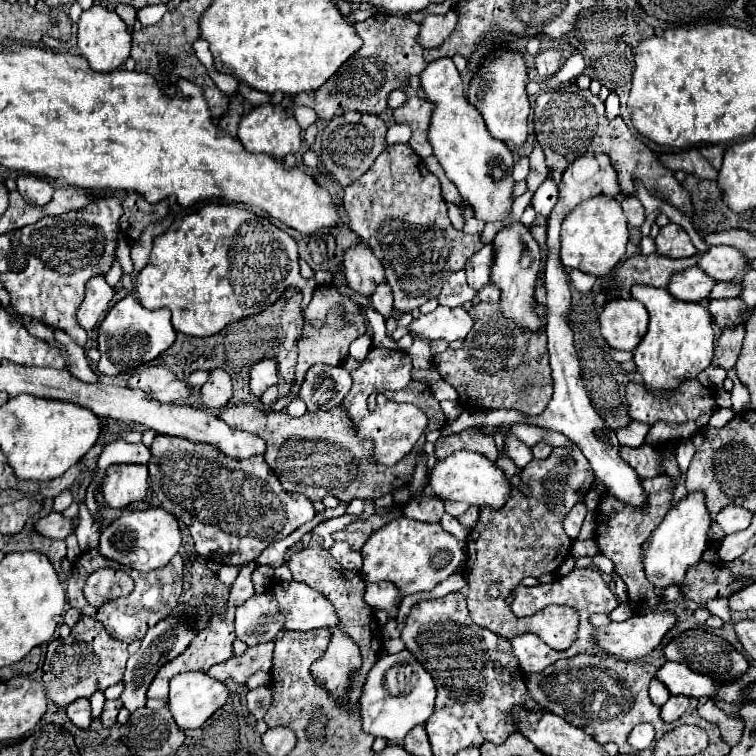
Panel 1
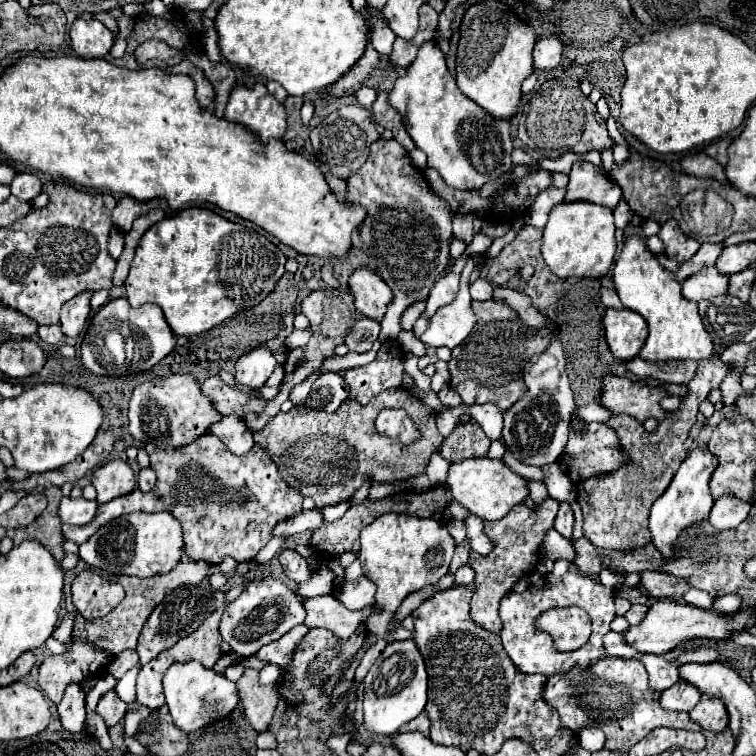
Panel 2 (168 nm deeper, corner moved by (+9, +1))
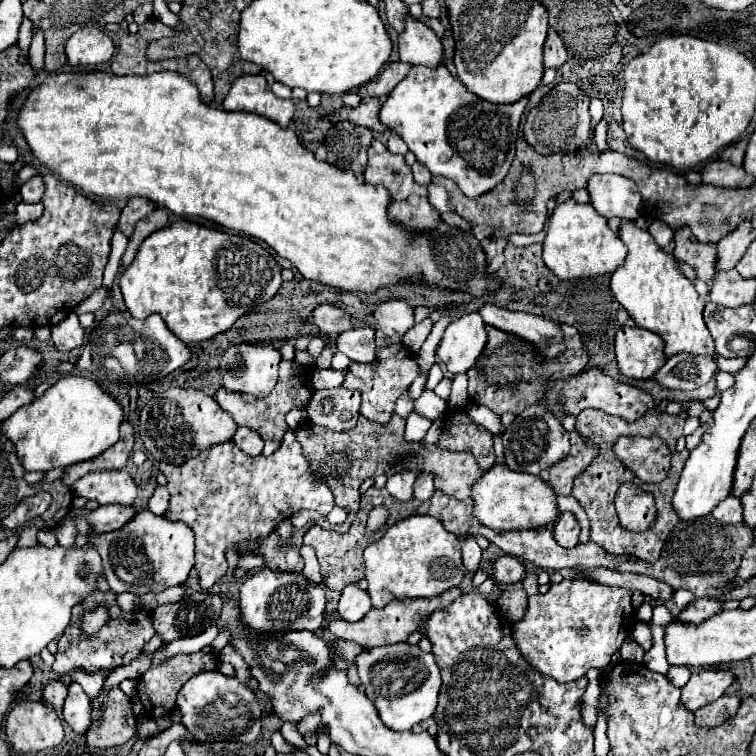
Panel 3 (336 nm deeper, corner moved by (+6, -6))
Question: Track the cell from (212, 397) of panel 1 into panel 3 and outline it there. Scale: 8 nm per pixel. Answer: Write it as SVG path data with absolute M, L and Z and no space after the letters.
M281 361L281 369L279 369L279 381L275 385L275 389L263 397L263 399L255 399L251 395L243 395L243 393L233 393L233 391L227 391L223 387L217 389L217 393L213 395L213 399L235 419L237 425L245 425L253 431L257 431L263 439L279 439L283 437L283 431L287 429L287 423L285 423L285 413L293 407L301 407L301 405L307 405L311 393L313 393L313 387L311 387L311 381L309 381L309 375L311 375L311 369L305 369L305 379L303 379L303 367L299 367L299 373L297 375L291 375L291 363L289 361Z

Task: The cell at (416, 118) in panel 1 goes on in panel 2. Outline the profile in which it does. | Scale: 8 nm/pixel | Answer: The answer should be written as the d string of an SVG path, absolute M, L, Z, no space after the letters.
M378 92L378 98L376 98L376 102L372 104L372 116L374 116L374 122L376 122L376 124L380 124L382 128L392 130L392 132L394 132L394 138L396 138L408 152L416 148L414 142L412 142L412 138L408 136L404 124L402 124L402 116L390 106L386 92Z

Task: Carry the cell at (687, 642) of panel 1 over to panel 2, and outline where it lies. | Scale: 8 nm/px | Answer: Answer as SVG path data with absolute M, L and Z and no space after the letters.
M698 648L698 650L688 650L684 652L678 662L716 662L718 652L714 648Z

